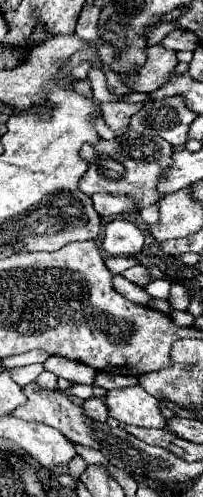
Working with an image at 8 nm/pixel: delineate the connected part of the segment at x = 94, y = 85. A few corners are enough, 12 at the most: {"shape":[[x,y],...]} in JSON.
{"shape":[[92,67],[88,79],[95,99],[121,101],[109,92],[102,69]]}

